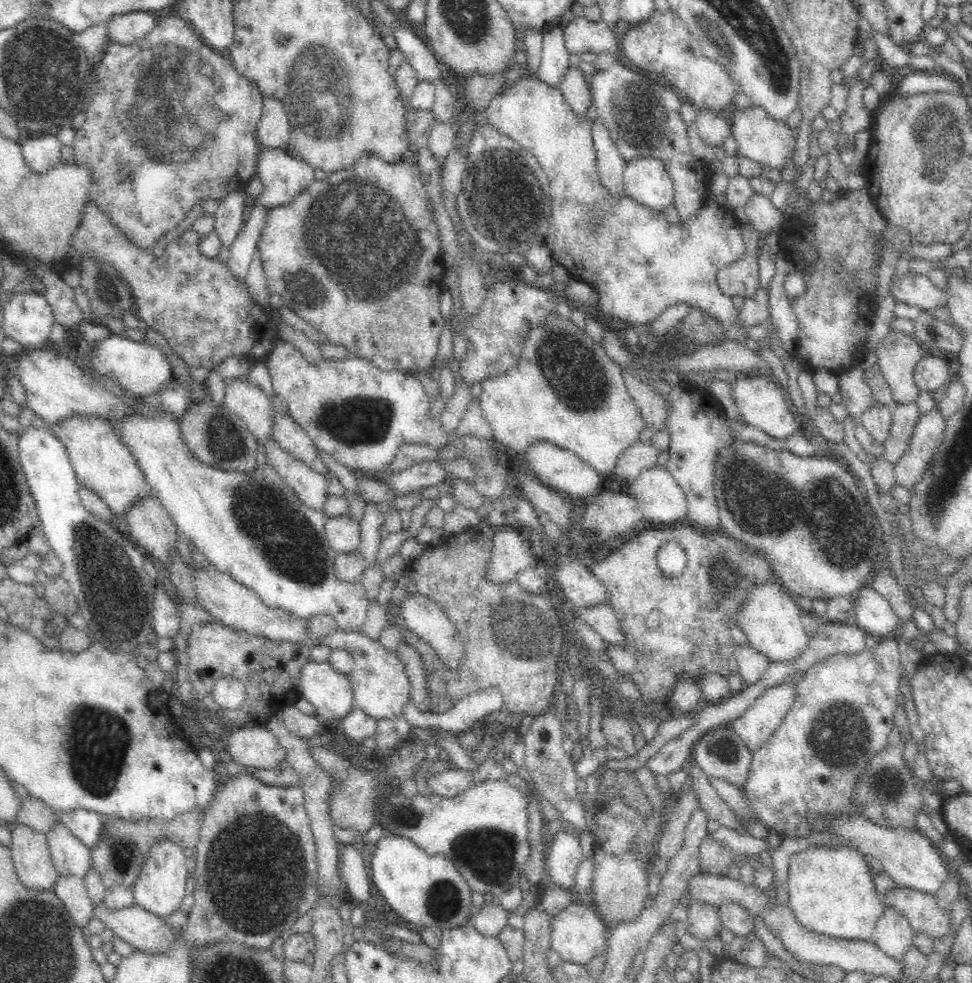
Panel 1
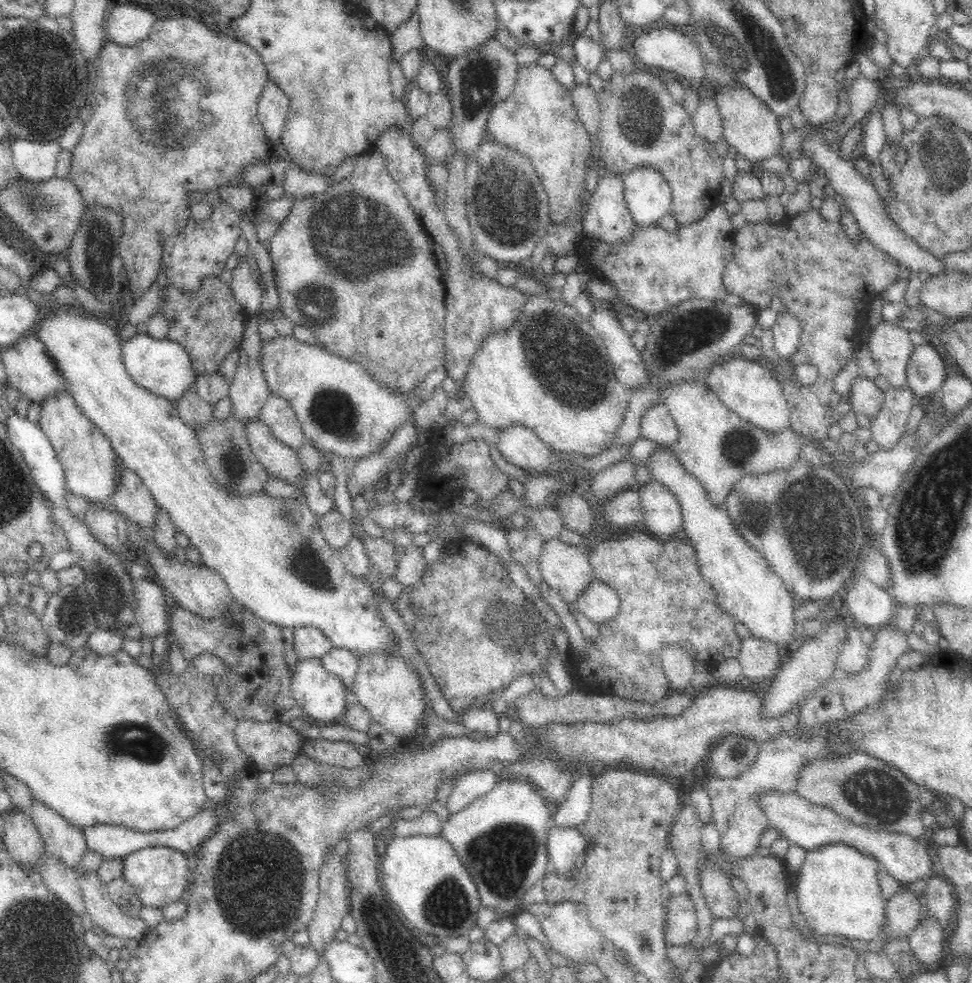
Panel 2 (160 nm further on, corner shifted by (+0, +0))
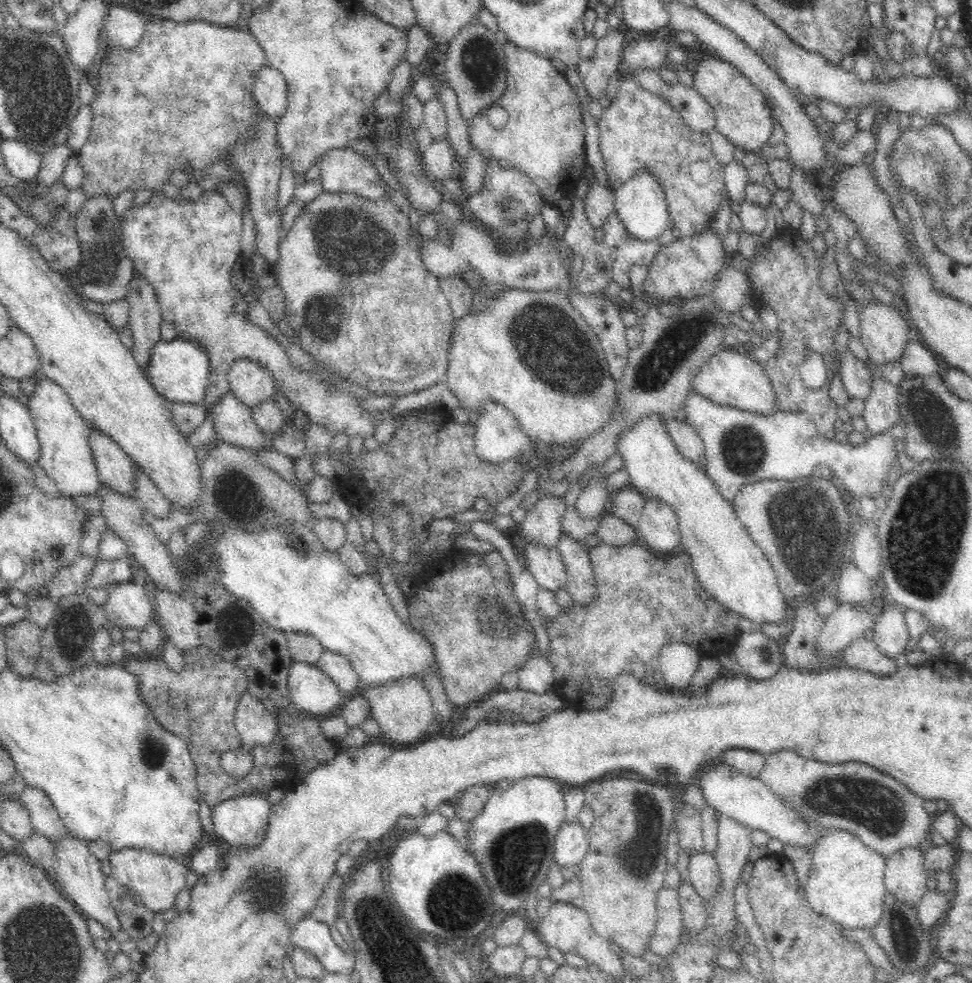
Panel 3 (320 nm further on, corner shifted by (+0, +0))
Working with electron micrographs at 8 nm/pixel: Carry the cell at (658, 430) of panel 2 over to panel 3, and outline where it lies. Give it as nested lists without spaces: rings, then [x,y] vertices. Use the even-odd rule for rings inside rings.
[[[677,418],[666,419],[666,425],[668,425],[668,433],[678,452],[681,452],[682,456],[705,472],[707,465],[705,446],[696,430],[687,423],[680,422]]]

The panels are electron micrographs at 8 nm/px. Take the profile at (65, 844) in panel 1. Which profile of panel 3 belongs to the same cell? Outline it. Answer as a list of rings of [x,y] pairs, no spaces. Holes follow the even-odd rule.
[[[28,785],[17,796],[26,806],[33,830],[36,833],[48,837],[53,844],[67,836],[69,831],[66,829],[64,821],[44,791]]]

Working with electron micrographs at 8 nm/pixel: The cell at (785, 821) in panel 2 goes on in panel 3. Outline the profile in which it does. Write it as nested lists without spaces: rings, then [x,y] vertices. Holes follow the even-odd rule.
[[[719,760],[705,768],[694,780],[702,790],[706,808],[714,810],[718,816],[733,818],[750,832],[764,831],[770,839],[780,840],[784,846],[814,846],[821,832],[817,826],[805,824],[802,817],[786,803],[781,802],[760,780],[747,776]]]

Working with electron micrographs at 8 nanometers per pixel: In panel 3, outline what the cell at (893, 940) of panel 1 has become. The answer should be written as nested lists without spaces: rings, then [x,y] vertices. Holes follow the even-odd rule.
[[[911,847],[885,856],[885,887],[900,903],[917,906],[927,892],[923,851],[923,847]]]

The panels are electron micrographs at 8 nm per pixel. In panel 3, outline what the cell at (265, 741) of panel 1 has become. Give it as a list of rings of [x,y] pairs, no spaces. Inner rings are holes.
[[[248,689],[242,692],[234,710],[234,724],[241,736],[241,744],[247,744],[253,748],[269,747],[277,734],[277,723],[276,713],[268,710],[257,696],[254,696]]]

